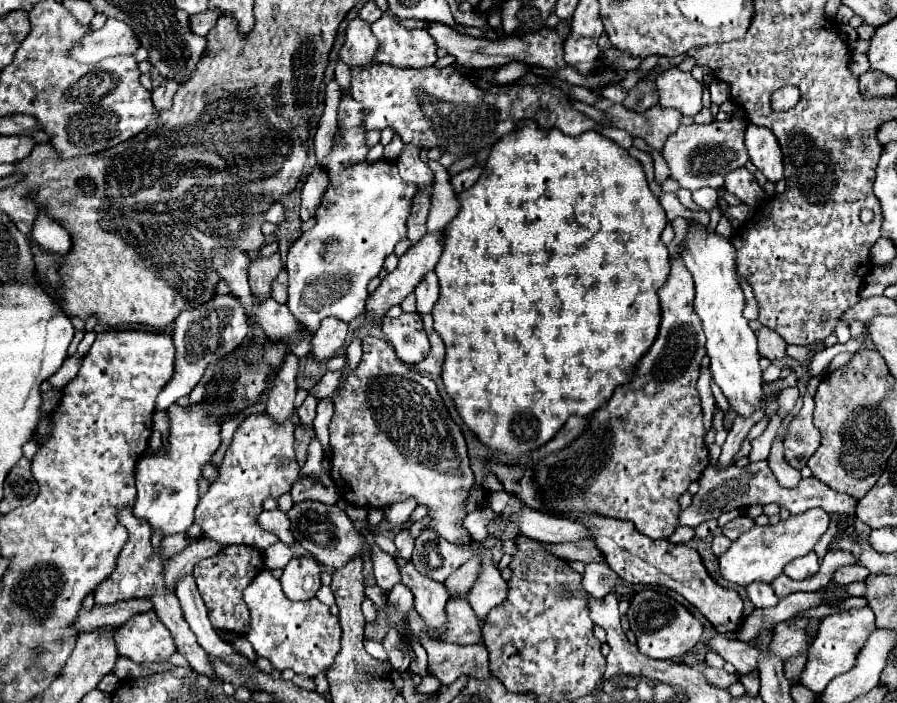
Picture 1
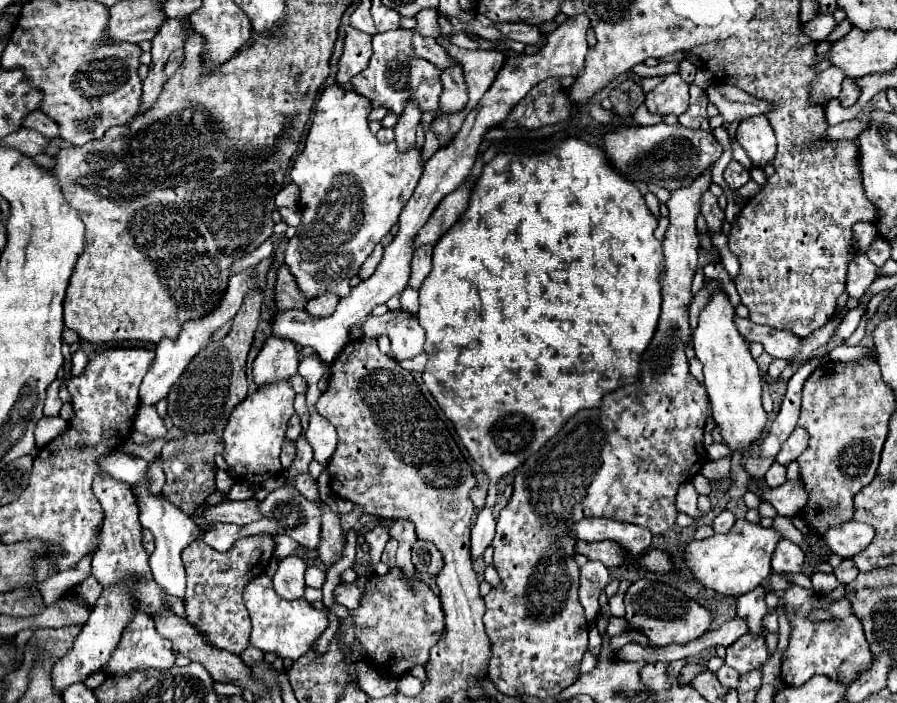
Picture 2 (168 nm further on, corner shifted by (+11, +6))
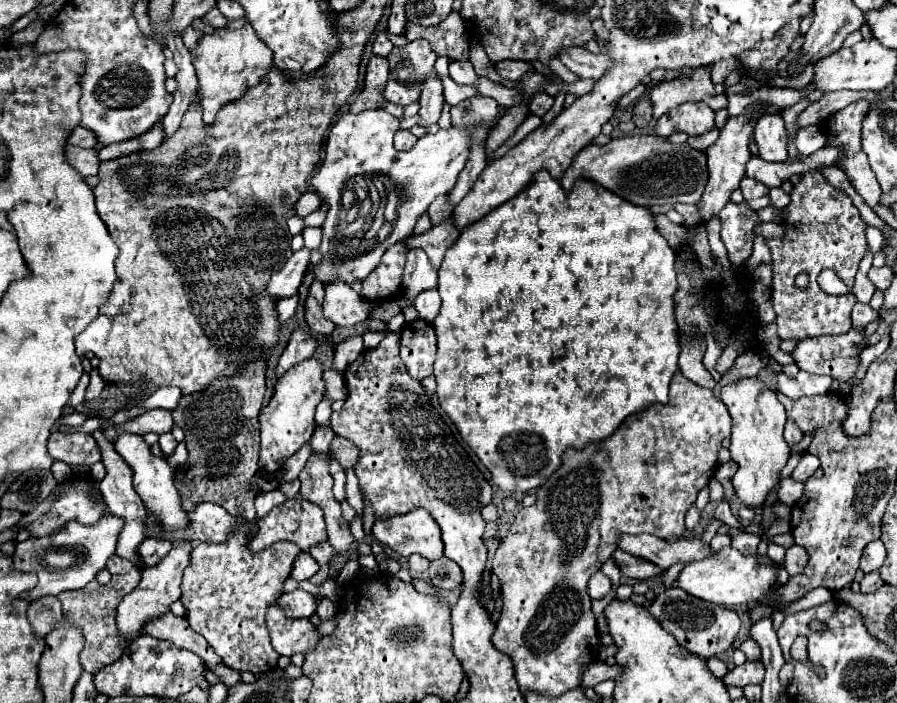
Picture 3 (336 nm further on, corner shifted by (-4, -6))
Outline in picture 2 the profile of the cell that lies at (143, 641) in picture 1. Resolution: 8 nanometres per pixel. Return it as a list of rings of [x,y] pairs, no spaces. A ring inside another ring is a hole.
[[[136,612],[132,616],[132,620],[128,622],[128,626],[124,628],[124,634],[110,658],[110,662],[102,668],[106,674],[110,676],[118,676],[118,674],[128,674],[130,670],[146,670],[146,668],[158,668],[158,670],[164,670],[164,668],[172,668],[174,666],[174,654],[172,654],[172,644],[162,638],[158,632],[156,632],[156,624],[150,616],[142,614],[142,612]]]

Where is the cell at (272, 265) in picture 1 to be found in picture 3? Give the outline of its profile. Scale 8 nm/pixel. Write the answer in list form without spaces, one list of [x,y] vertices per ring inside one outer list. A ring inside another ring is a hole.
[[[259,358],[257,362],[253,360],[247,364],[245,372],[233,378],[219,378],[215,380],[209,388],[183,396],[173,410],[173,420],[175,426],[179,426],[185,432],[185,446],[189,452],[187,462],[175,470],[175,486],[181,494],[181,502],[185,510],[195,510],[197,504],[201,502],[213,502],[229,510],[229,514],[241,516],[245,520],[255,520],[255,498],[257,490],[251,484],[251,478],[259,470],[259,410],[263,406],[263,396],[265,396],[265,362]]]

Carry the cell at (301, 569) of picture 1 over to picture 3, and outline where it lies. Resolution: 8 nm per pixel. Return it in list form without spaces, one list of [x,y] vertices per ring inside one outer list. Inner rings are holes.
[[[301,588],[281,594],[277,606],[283,608],[283,612],[287,612],[287,618],[309,618],[317,610],[315,598]]]

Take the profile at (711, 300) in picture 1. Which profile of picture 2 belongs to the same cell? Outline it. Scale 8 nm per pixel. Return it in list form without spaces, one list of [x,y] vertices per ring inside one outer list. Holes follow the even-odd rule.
[[[714,290],[708,304],[698,316],[698,326],[692,332],[692,346],[696,358],[704,366],[704,386],[712,404],[712,414],[716,424],[722,430],[722,442],[732,450],[748,450],[754,440],[760,438],[760,432],[766,424],[766,412],[762,408],[762,386],[758,364],[750,354],[748,340],[736,330],[734,324],[734,306],[722,290]]]

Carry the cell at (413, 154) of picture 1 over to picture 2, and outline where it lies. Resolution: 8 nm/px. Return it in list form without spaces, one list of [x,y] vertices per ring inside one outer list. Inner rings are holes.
[[[408,104],[404,112],[398,118],[398,124],[394,126],[394,136],[396,136],[396,146],[398,150],[410,150],[416,142],[416,128],[420,124],[420,108],[414,104]]]

